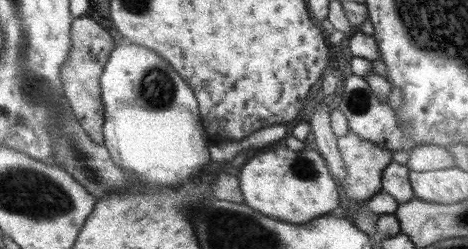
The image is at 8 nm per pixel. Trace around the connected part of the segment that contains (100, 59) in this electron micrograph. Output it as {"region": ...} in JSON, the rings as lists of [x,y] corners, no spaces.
{"region":[[[78,17],[71,23],[70,54],[66,64],[60,69],[60,81],[63,83],[63,95],[72,109],[78,123],[91,137],[94,143],[103,143],[104,101],[102,101],[100,77],[102,71],[115,49],[113,38],[108,30],[100,27],[94,19]]]}

